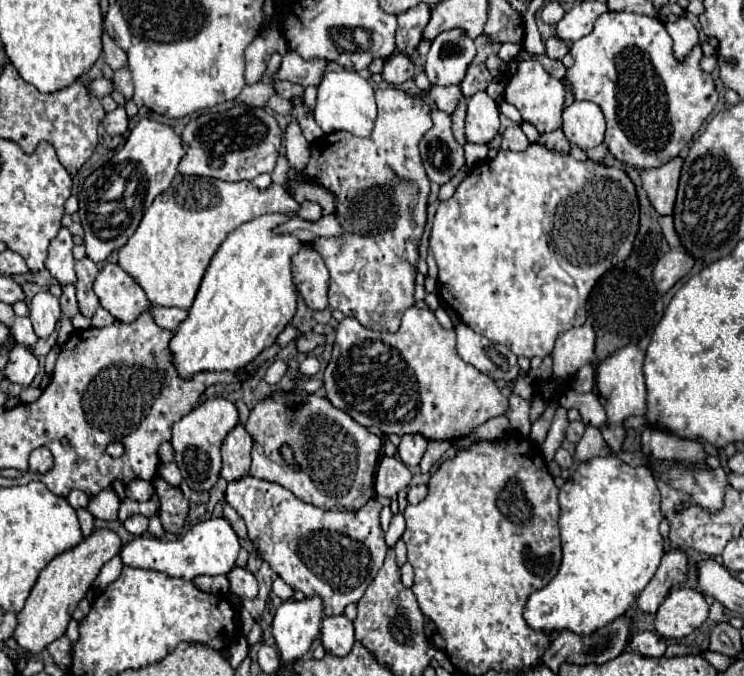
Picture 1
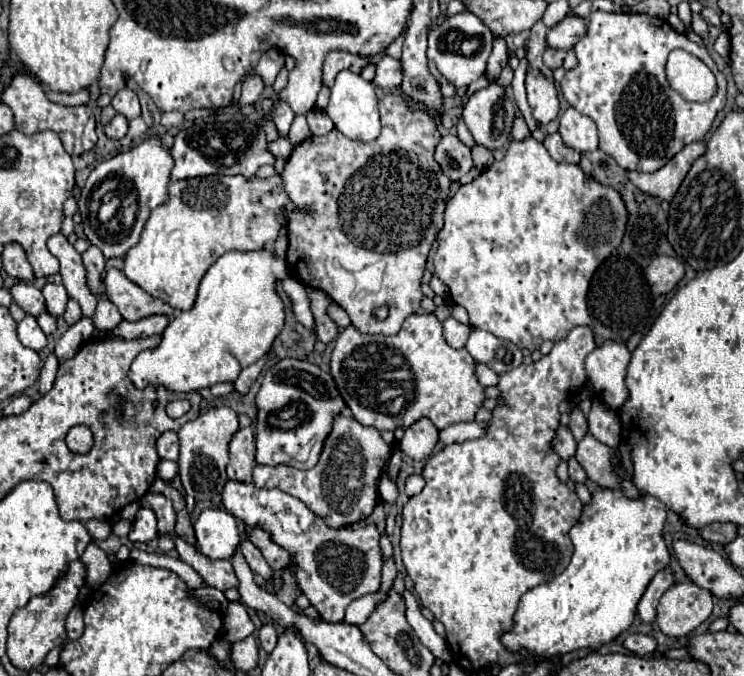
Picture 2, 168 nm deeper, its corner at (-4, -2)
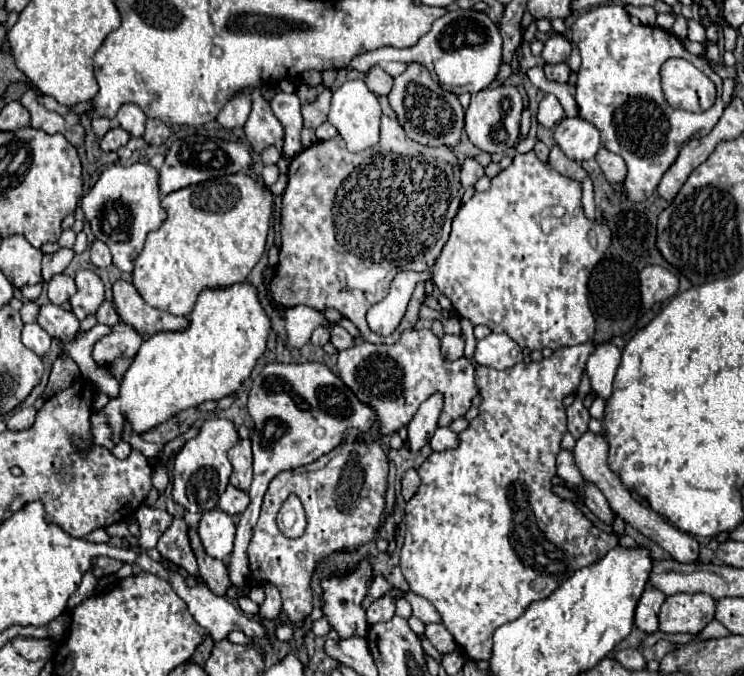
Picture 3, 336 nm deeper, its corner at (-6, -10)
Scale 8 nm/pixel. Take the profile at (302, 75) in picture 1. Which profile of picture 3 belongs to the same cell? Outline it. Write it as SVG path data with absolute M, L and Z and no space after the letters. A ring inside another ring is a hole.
M456 10L456 12L446 12L442 18L438 18L432 24L432 30L428 34L424 34L416 46L412 48L378 48L372 52L364 52L358 54L356 58L352 58L348 62L348 70L358 70L360 74L368 74L370 68L380 66L382 70L386 70L392 76L398 76L406 70L406 66L410 62L420 62L424 64L432 76L436 76L436 80L446 86L467 86L465 90L470 93L477 93L484 88L488 88L496 74L498 68L502 64L502 38L498 34L498 26L484 14L484 12L470 12L470 10ZM468 22L476 24L476 30L482 36L482 44L468 44L466 42L466 30L468 30Z

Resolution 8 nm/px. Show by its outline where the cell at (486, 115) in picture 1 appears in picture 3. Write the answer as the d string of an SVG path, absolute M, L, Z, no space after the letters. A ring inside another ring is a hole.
M496 86L486 88L472 96L472 102L466 110L466 134L470 142L480 148L482 152L488 152L490 156L504 156L510 154L518 140L518 128L520 128L520 114L522 114L522 96L514 86Z

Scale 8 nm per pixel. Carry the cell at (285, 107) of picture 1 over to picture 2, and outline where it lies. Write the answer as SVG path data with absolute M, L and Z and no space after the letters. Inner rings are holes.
M276 100L276 104L274 104L274 124L278 128L278 136L280 138L286 138L288 136L288 130L290 130L292 120L294 120L292 108L284 100Z

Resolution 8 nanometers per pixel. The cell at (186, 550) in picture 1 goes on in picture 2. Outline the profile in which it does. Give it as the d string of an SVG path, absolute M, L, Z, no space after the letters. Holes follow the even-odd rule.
M222 508L202 510L194 524L194 530L198 550L212 560L232 558L236 546L240 544L240 530L236 518Z

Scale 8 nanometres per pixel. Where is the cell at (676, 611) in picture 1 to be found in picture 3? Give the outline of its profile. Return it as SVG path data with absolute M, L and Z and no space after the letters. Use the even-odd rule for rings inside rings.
M708 594L668 596L660 610L660 630L666 634L698 634L712 620L716 602Z

